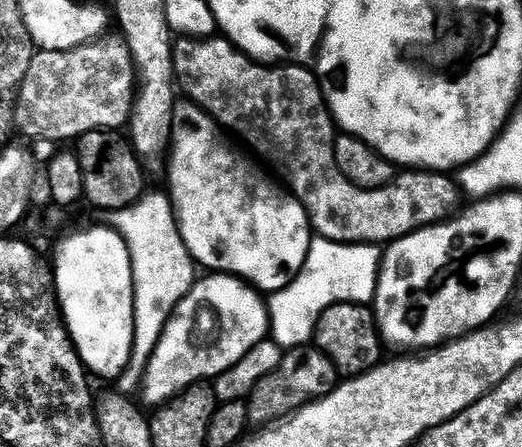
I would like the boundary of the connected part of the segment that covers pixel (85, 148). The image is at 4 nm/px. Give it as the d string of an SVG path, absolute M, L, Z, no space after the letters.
M92 130L76 139L75 153L83 168L84 197L104 212L126 210L146 193L145 176L141 172L142 161L122 135L107 130Z

